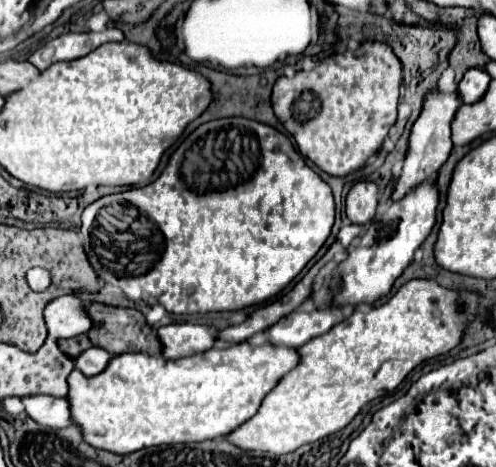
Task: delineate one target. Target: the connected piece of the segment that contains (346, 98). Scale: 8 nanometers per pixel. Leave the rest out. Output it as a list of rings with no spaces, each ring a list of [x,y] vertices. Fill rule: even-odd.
[[[365,41],[361,43],[357,49],[347,49],[343,55],[335,53],[327,59],[323,59],[319,65],[315,65],[311,71],[299,71],[295,77],[279,77],[275,81],[275,87],[273,87],[273,95],[271,95],[271,105],[273,105],[273,111],[277,115],[277,119],[283,123],[283,127],[295,137],[297,141],[297,147],[301,151],[301,155],[305,155],[307,159],[311,159],[315,165],[319,165],[325,173],[329,175],[335,175],[335,177],[345,177],[349,175],[351,171],[359,169],[365,165],[365,161],[381,147],[383,139],[387,137],[389,133],[389,127],[395,123],[397,119],[397,103],[399,103],[399,87],[401,87],[401,63],[397,59],[397,55],[393,53],[393,49],[387,45],[387,43],[379,43],[379,41]]]

